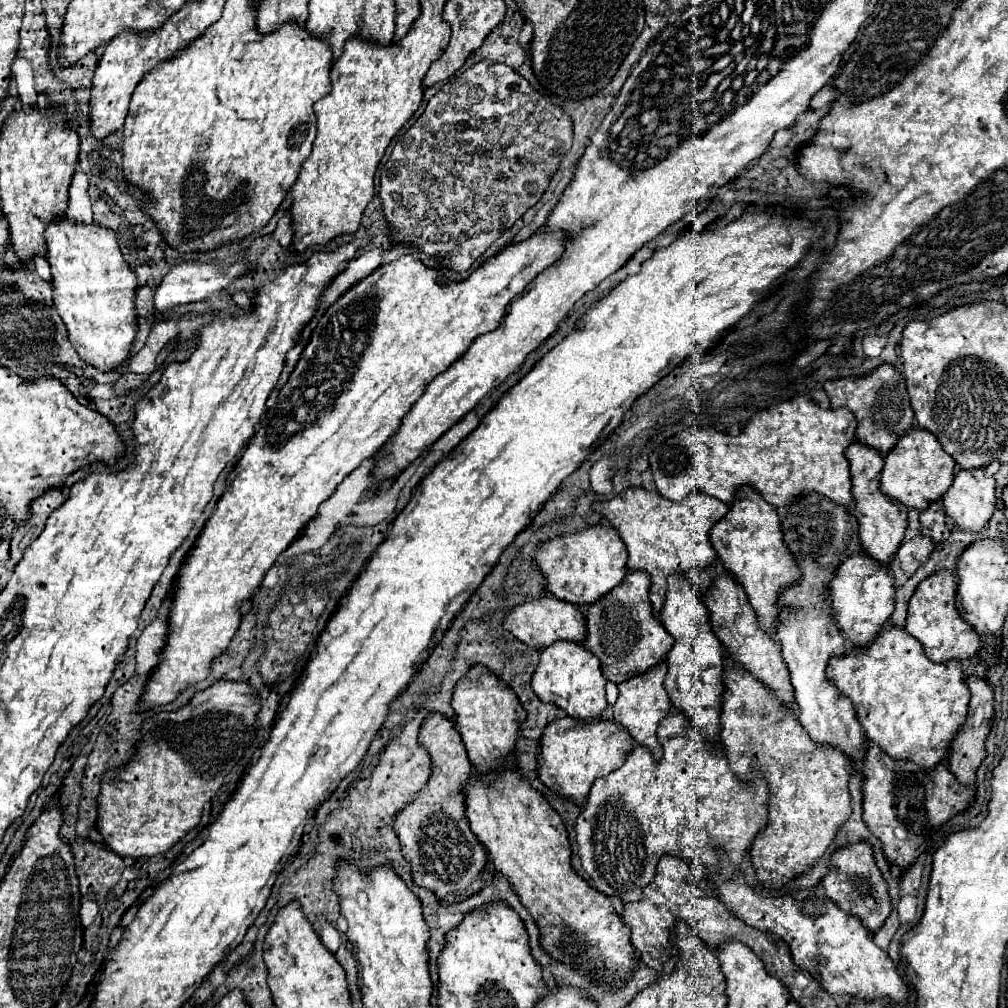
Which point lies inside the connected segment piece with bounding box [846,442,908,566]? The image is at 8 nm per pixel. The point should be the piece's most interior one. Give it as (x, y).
(882, 522)

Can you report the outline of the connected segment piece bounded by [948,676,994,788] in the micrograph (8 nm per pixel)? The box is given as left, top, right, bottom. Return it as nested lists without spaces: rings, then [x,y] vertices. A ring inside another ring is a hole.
[[[970,676],[968,678],[968,688],[972,692],[970,704],[968,704],[968,720],[964,724],[964,728],[960,730],[960,734],[956,734],[952,748],[950,748],[950,756],[948,756],[948,770],[956,776],[956,780],[966,786],[966,788],[974,788],[976,786],[976,770],[980,768],[982,760],[986,758],[986,738],[990,732],[990,720],[994,714],[994,694],[988,686],[986,680],[978,678],[978,676]]]

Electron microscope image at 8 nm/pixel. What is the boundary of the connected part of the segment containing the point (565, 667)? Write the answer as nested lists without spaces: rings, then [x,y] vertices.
[[[556,642],[542,650],[540,664],[532,676],[532,690],[542,702],[562,708],[574,720],[596,720],[606,710],[606,678],[600,672],[600,662],[592,652],[576,642]]]

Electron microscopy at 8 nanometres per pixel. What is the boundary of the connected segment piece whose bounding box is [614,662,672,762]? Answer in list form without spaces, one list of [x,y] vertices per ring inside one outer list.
[[[662,662],[656,668],[652,668],[650,672],[646,672],[644,676],[630,678],[628,682],[622,682],[618,686],[618,690],[620,690],[618,702],[614,704],[614,722],[622,724],[628,730],[628,734],[634,738],[636,744],[646,746],[652,752],[652,758],[656,762],[662,758],[662,748],[656,740],[656,728],[672,710],[670,698],[664,690],[664,676],[666,676],[666,664]]]

